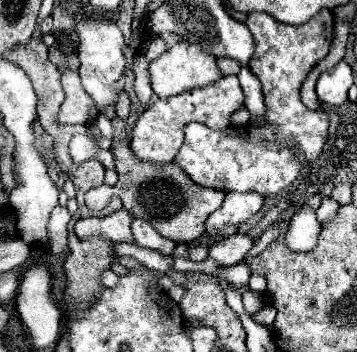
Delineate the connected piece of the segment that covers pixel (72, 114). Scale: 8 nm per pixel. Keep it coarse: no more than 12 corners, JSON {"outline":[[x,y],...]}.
{"outline":[[62,70],[64,102],[58,126],[86,124],[96,104],[74,70]]}

